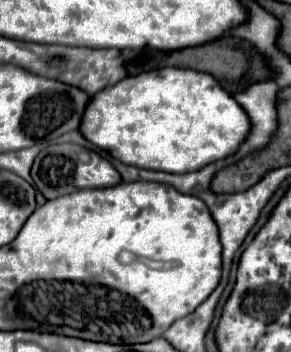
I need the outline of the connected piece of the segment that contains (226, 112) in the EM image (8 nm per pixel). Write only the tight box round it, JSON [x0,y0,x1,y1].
[81,68,249,174]

